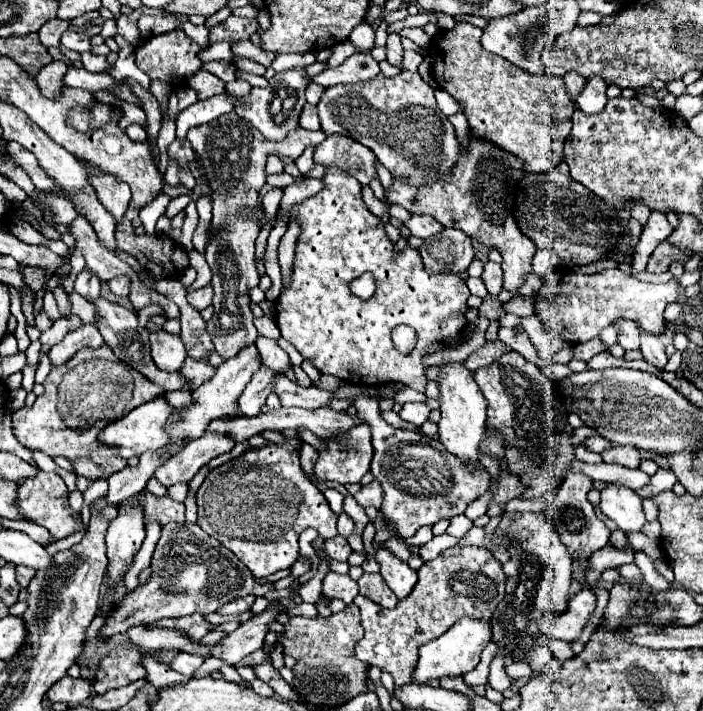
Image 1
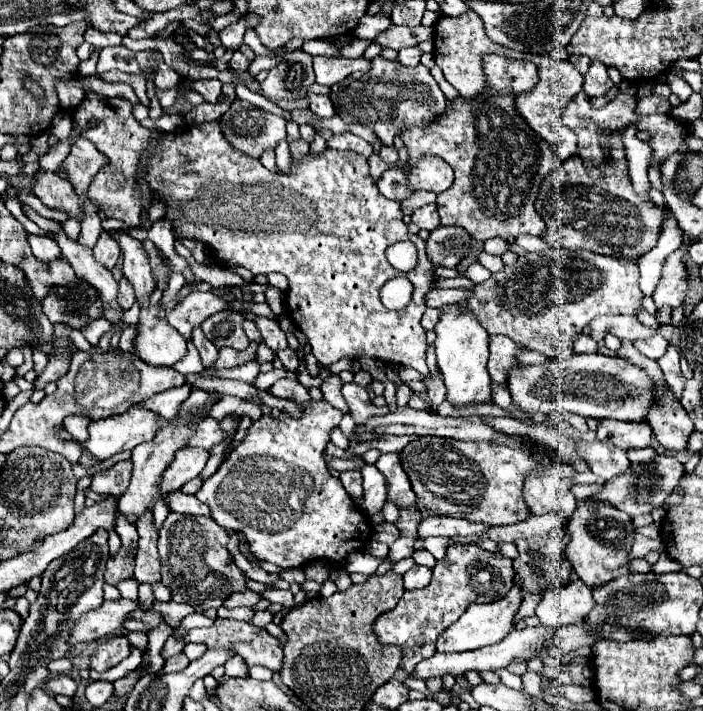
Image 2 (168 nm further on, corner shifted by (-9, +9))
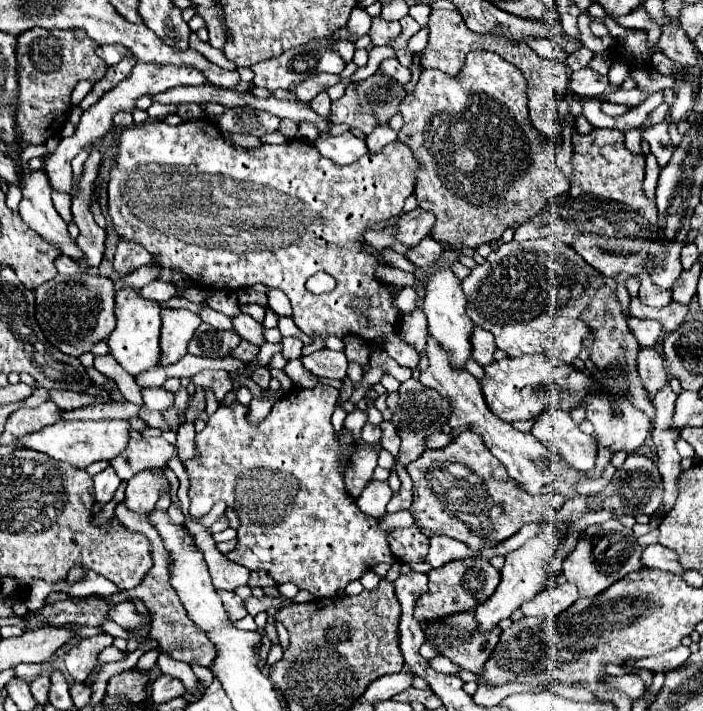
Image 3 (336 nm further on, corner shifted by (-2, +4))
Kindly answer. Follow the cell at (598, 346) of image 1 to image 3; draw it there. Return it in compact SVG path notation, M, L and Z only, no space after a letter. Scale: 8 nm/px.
M630 317L630 319L628 319L628 327L630 327L630 331L632 331L634 337L636 337L636 341L638 341L642 347L656 345L658 339L660 339L660 335L662 335L660 323L650 321L650 319Z

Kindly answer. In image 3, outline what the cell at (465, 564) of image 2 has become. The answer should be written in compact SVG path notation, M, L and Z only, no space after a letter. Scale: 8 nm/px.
M460 559L450 561L428 573L428 593L420 595L414 605L414 619L420 625L430 625L454 613L464 613L476 609L480 603L492 597L500 583L500 571L494 569L484 559Z

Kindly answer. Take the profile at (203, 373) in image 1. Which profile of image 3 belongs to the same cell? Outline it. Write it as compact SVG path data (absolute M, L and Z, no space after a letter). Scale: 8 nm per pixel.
M242 341L230 355L232 355L234 359L240 359L240 361L244 361L244 363L250 363L250 361L256 357L256 353L258 353L258 347L254 347L252 343Z

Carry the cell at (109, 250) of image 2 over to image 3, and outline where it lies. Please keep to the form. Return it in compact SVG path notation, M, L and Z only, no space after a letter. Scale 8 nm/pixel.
M94 147L84 163L84 177L82 177L82 193L72 199L72 215L74 223L80 229L80 237L76 239L82 251L86 251L86 259L90 259L92 267L98 267L104 257L104 243L106 231L96 225L92 213L88 211L88 201L94 199L94 175L98 173L98 163L102 161L100 151Z

